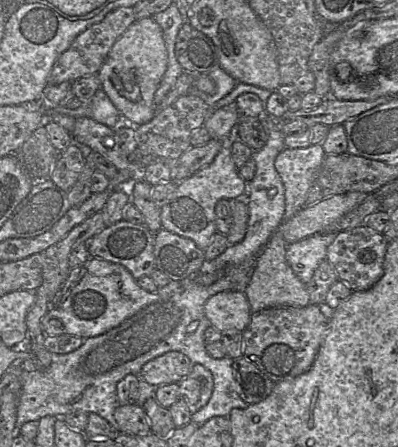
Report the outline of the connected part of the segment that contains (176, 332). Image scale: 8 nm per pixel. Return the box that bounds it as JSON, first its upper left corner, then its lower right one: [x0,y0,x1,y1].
[16,276,250,431]

